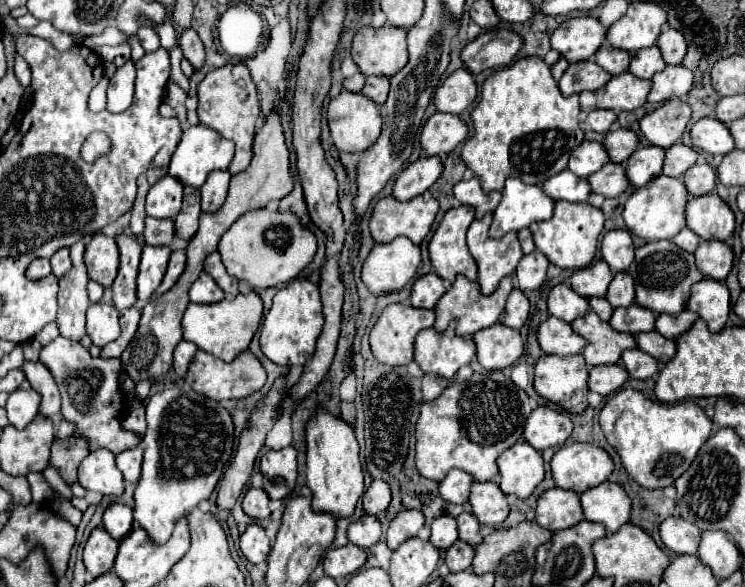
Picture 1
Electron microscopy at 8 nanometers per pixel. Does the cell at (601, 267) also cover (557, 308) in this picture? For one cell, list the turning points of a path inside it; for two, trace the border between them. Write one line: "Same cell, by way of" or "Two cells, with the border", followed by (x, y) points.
Two cells, with the border (567, 282), (570, 284), (571, 289), (573, 289), (573, 291), (576, 291), (577, 293), (579, 293), (579, 295), (588, 298)

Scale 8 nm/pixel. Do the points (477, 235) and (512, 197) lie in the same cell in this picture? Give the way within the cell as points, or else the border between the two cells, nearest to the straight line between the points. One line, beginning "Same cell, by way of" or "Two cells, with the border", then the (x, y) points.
Two cells, with the border (492, 212), (493, 220), (491, 226), (489, 227), (489, 237), (492, 237), (493, 239), (500, 239), (501, 237), (507, 235), (507, 233), (518, 232)

